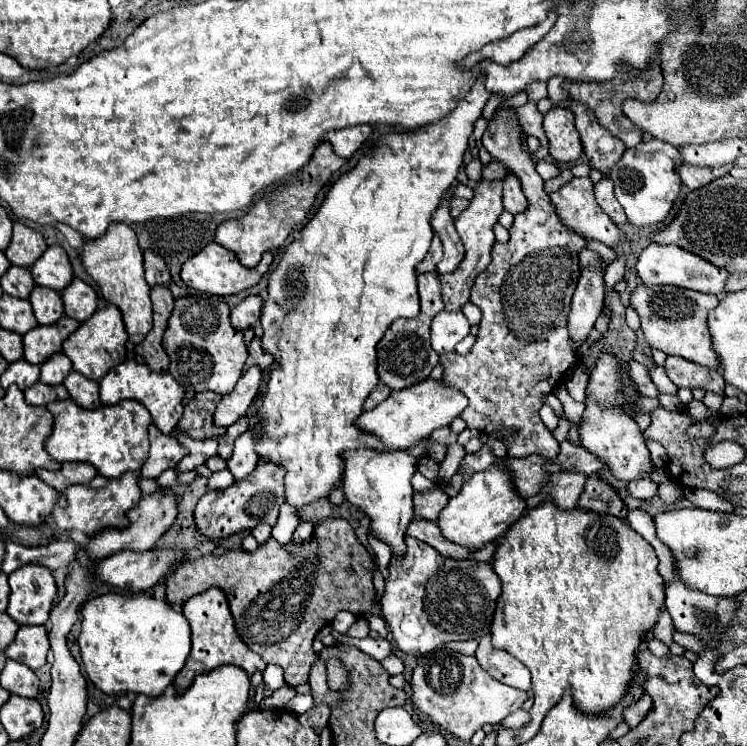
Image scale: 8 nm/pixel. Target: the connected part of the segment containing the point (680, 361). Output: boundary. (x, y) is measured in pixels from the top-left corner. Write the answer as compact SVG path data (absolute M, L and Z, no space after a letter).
M667 357L663 369L677 387L701 387L703 391L713 391L717 395L723 395L725 381L717 369L703 367L683 357Z

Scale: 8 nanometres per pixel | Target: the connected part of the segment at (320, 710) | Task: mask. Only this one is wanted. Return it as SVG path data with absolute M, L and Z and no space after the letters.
M317 705L317 707L311 707L307 713L299 715L297 719L303 727L317 729L317 727L325 727L329 723L329 715L331 715L331 709L327 705Z

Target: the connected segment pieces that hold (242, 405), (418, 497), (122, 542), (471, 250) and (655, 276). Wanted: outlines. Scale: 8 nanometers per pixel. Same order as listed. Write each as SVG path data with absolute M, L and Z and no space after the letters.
M249 367L249 371L245 371L237 381L235 389L219 401L213 413L213 423L217 427L229 427L239 417L243 417L253 399L257 397L259 385L261 385L261 369Z
M435 485L435 489L431 491L415 491L413 493L415 519L435 521L447 501L449 501L449 495L441 489L441 485Z
M161 487L159 491L151 493L151 495L143 495L139 505L135 509L131 509L127 513L130 526L121 531L115 529L105 529L105 533L93 535L89 539L89 543L83 547L85 551L89 551L89 555L93 555L93 559L101 559L101 557L109 557L117 551L129 549L129 551L147 551L153 549L157 545L157 541L161 539L161 535L175 523L177 517L177 493L171 487Z
M483 181L475 189L475 197L473 197L471 205L455 219L457 233L459 233L463 245L465 245L465 259L457 265L457 271L439 275L445 311L459 311L469 301L469 291L471 291L471 287L475 283L475 277L481 271L485 271L485 267L489 265L491 247L495 243L493 225L497 223L499 215L503 213L503 195L501 195L501 189L503 189L503 183L501 181Z
M655 243L643 249L635 269L645 285L675 285L675 287L693 289L699 293L717 295L717 297L725 293L725 281L729 277L729 271L705 261L703 257L697 257L695 253L689 253L675 245L655 245Z

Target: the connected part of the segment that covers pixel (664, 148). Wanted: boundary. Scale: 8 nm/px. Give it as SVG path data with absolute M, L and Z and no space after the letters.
M651 139L649 143L639 143L637 147L625 149L623 157L609 169L609 173L615 185L615 199L625 209L629 223L637 227L649 227L665 221L681 189L681 179L677 175L677 167L681 163L683 161L679 149L659 139Z

